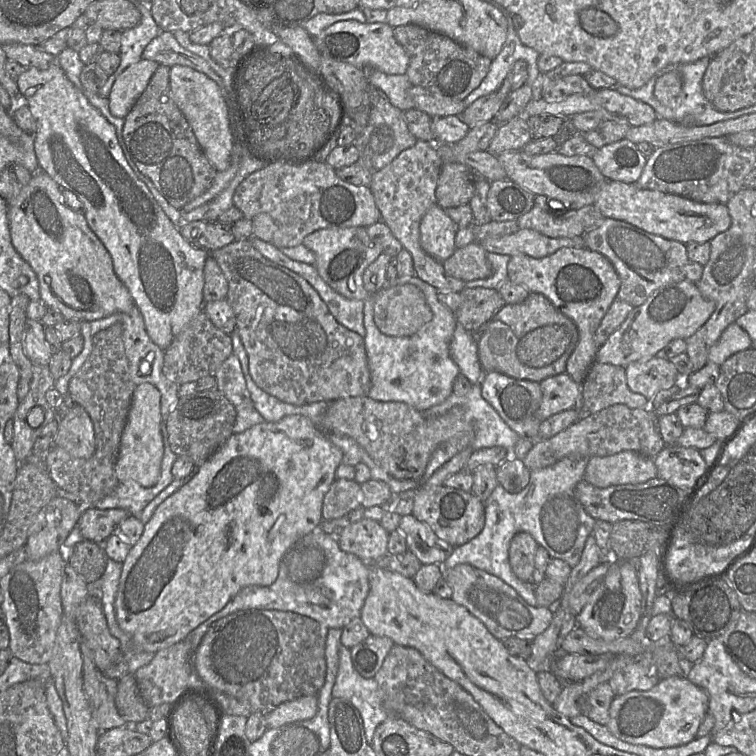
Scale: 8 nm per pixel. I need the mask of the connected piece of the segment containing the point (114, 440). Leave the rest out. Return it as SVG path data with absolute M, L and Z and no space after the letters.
M116 323L100 330L93 337L90 355L69 381L69 394L87 411L93 422L95 452L89 459L75 458L63 448L53 445L43 457L43 465L56 485L78 496L82 509L95 507L96 503L111 495L120 483L115 463L135 387L125 354L122 325Z

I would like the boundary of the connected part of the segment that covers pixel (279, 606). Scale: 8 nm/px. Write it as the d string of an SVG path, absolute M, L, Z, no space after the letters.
M321 529L301 537L293 543L280 560L276 581L269 586L251 585L241 589L219 612L200 624L188 636L190 641L190 664L194 664L194 652L212 623L220 618L247 609L269 609L291 611L308 616L327 628L343 628L354 618L360 618L361 609L369 593L369 564L352 553L341 550L337 537L323 532Z

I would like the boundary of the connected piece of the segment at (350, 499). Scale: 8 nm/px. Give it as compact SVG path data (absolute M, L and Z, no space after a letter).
M336 479L324 496L322 518L324 520L340 518L359 507L361 485L355 479Z

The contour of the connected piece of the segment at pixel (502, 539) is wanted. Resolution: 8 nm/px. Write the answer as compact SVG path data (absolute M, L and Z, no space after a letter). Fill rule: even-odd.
M565 457L552 466L533 470L528 485L517 494L509 493L498 484L483 503L485 509L483 530L472 540L455 547L452 554L441 565L443 570L454 568L458 564L469 564L500 578L529 605L537 607L536 585L520 580L511 569L510 542L515 534L527 532L539 546L547 550L551 558L561 559L571 568L578 564L596 521L585 511L574 494L576 485L583 480L589 459Z

